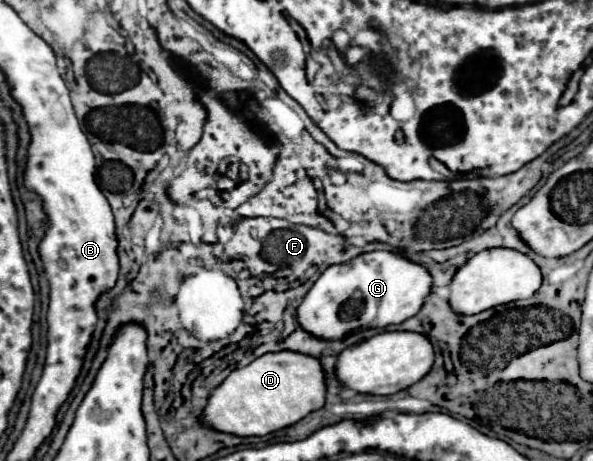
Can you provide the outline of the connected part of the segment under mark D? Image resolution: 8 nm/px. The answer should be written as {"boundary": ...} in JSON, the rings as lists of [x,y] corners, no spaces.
{"boundary":[[[281,350],[273,354],[263,354],[261,358],[253,360],[249,366],[241,370],[233,370],[225,378],[225,382],[211,392],[203,418],[209,426],[221,432],[229,432],[237,436],[265,436],[269,432],[287,428],[303,420],[307,414],[315,410],[321,410],[325,406],[325,394],[327,394],[325,376],[323,376],[323,366],[319,364],[319,360],[315,360],[315,356],[303,356],[301,352]]]}

